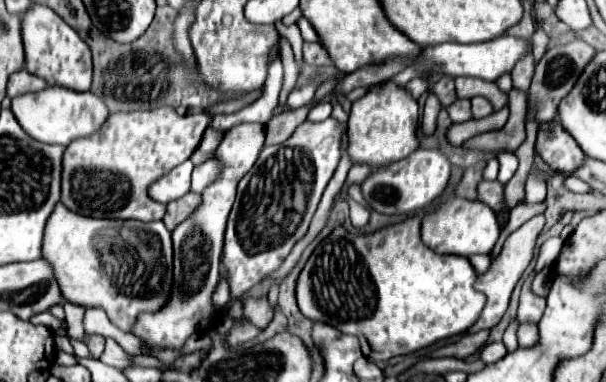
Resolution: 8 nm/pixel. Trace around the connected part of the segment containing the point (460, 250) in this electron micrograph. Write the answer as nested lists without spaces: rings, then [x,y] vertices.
[[[449,197],[445,203],[441,203],[435,211],[427,213],[421,219],[421,239],[423,243],[433,249],[435,253],[451,253],[451,255],[475,255],[475,253],[489,253],[497,239],[499,239],[501,227],[497,221],[495,211],[485,205],[483,201],[471,201],[463,197]]]

